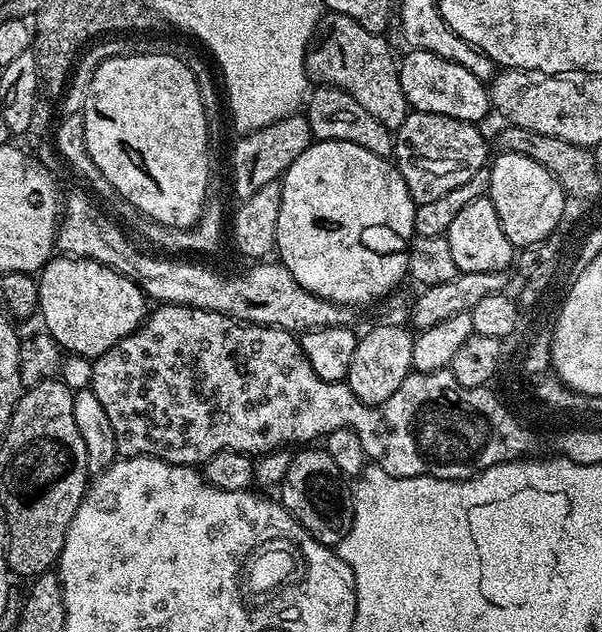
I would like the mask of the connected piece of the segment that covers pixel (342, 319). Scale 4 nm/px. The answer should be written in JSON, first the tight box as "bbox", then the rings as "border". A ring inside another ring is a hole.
{"bbox":[56,192,354,334],"border":[[[73,192],[63,200],[63,215],[57,226],[56,247],[66,256],[82,256],[113,268],[128,280],[133,280],[150,301],[162,304],[182,304],[221,312],[246,324],[266,324],[272,328],[286,328],[294,334],[304,334],[311,328],[349,326],[354,322],[352,307],[325,300],[311,294],[288,270],[280,264],[257,262],[254,268],[238,276],[225,277],[221,272],[212,272],[201,264],[188,264],[185,258],[162,258],[160,255],[137,252],[132,239],[121,225],[110,221],[81,192]]]}

